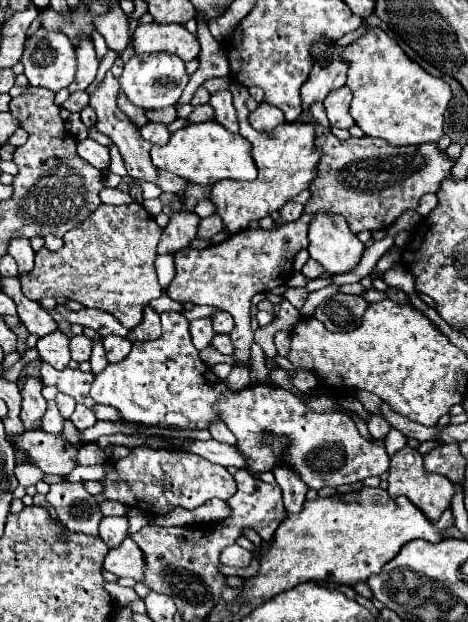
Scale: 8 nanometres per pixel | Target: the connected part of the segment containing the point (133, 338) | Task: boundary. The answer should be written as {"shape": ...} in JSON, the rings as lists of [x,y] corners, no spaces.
{"shape":[[[147,306],[145,308],[145,316],[143,322],[135,328],[129,330],[129,334],[125,336],[129,342],[139,342],[139,340],[157,340],[161,336],[161,322],[159,322],[159,314]]]}

